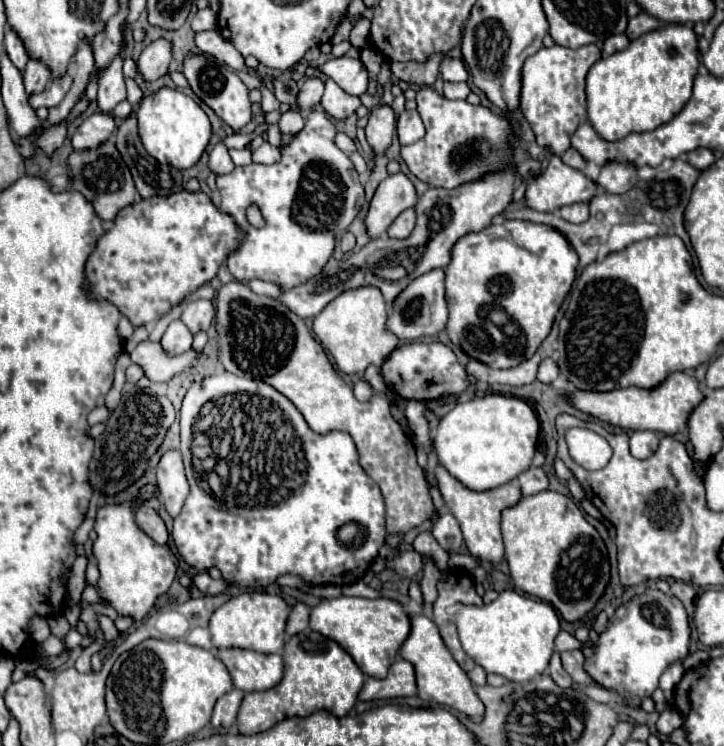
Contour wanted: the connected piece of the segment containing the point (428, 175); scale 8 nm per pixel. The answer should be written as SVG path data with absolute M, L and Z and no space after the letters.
M422 86L416 96L418 112L424 120L426 134L420 142L408 144L402 150L402 158L410 172L422 182L440 188L456 188L462 182L480 178L490 170L514 164L518 176L538 172L540 162L532 160L528 152L520 148L520 142L510 136L510 124L506 118L490 112L486 106L472 106L466 100L448 100L432 86Z

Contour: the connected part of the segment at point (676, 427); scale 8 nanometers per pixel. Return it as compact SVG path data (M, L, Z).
M674 372L670 374L662 384L658 384L652 390L644 388L618 388L612 392L576 392L572 402L578 410L596 416L604 422L610 422L614 426L620 426L624 430L652 430L662 434L678 434L686 428L690 412L702 402L704 394L700 390L700 382L694 376L688 376L686 372Z

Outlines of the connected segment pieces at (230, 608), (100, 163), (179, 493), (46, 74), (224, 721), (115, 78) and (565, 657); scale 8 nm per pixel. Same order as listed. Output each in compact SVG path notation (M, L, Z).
M242 592L222 604L210 618L210 636L214 648L246 648L264 654L272 654L284 648L286 642L286 618L288 604L276 596L266 592Z
M104 142L96 150L74 152L68 158L68 164L70 164L70 170L72 170L72 178L74 178L72 188L82 192L86 196L86 200L94 204L94 210L102 218L106 230L113 226L113 221L105 222L104 220L114 220L116 214L124 206L130 206L138 199L132 174L130 174L128 166L120 158L120 154L118 154L118 150L116 150L116 146L112 142Z
M166 450L160 456L158 468L156 468L156 484L160 490L162 504L166 506L170 516L176 518L190 492L186 476L184 476L184 464L182 464L180 450Z
M28 60L28 66L26 66L22 78L24 78L26 94L38 94L40 90L46 88L46 84L50 80L50 70L38 60Z
M230 690L228 694L224 694L216 706L214 706L214 714L212 714L212 726L214 728L228 728L236 722L236 714L238 714L238 708L240 708L240 702L244 698L244 692L242 690Z
M116 56L110 64L110 68L104 72L104 76L98 82L98 108L102 112L112 112L118 102L126 100L126 86L124 86L124 74L122 74L122 58Z
M570 650L570 652L562 652L562 666L564 670L572 676L574 684L596 684L588 672L584 670L584 654L582 650Z

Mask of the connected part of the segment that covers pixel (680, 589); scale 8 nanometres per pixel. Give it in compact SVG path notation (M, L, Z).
M674 582L670 588L672 588L672 594L684 604L684 608L688 610L688 614L690 614L690 618L692 618L692 614L694 614L696 590L694 590L690 584L686 584L686 582Z

